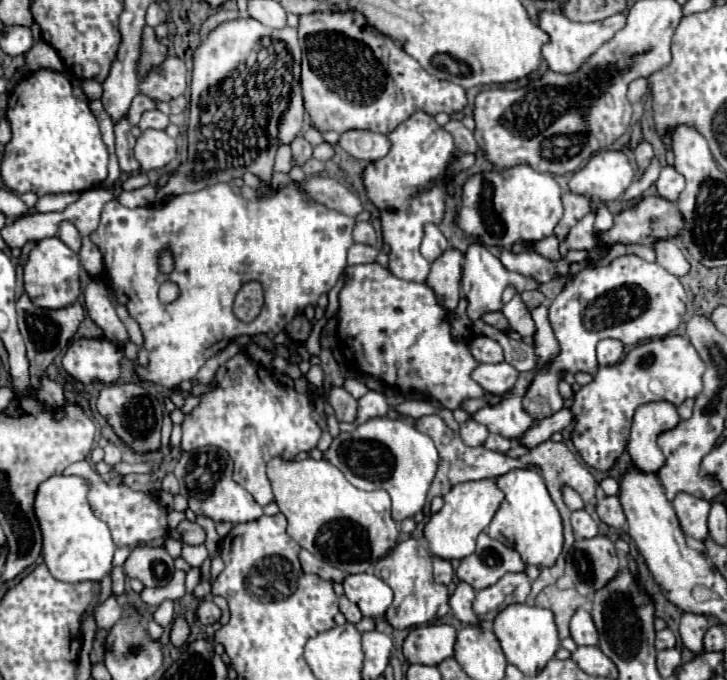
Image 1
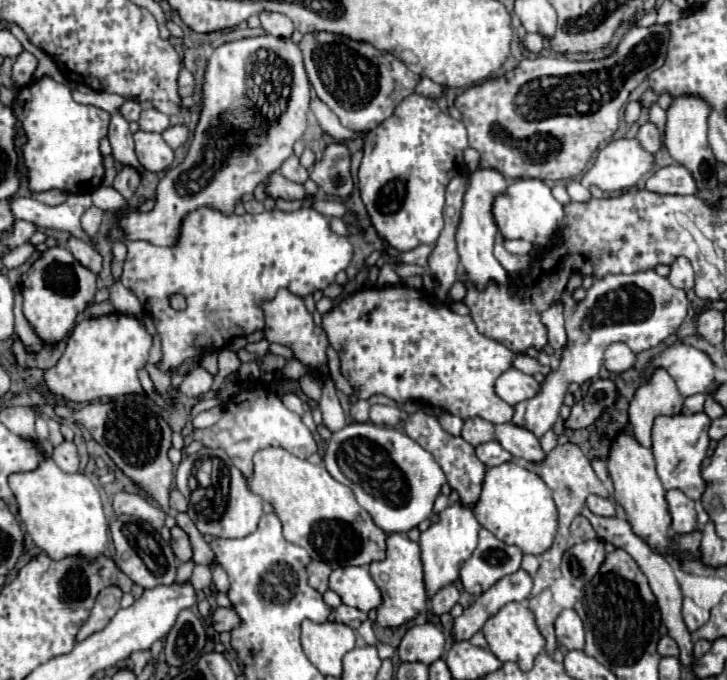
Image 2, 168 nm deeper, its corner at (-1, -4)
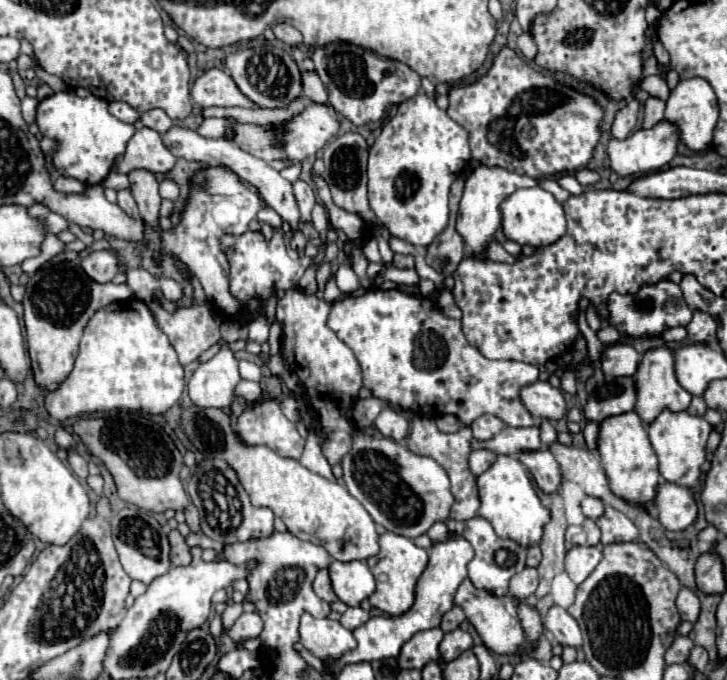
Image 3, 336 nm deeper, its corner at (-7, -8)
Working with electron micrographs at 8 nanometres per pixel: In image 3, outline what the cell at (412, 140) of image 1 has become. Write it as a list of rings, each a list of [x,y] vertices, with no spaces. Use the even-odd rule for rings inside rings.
[[[424,92],[404,100],[398,106],[394,118],[390,118],[376,142],[370,148],[368,158],[368,204],[382,226],[396,238],[406,240],[416,246],[428,246],[442,228],[446,228],[448,220],[448,194],[454,182],[454,176],[462,172],[462,168],[470,162],[470,148],[466,140],[466,130],[450,120],[450,116],[436,106],[432,98]]]

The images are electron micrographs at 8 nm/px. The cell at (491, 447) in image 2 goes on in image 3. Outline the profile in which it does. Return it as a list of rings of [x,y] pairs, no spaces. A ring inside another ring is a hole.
[[[474,450],[470,452],[470,458],[468,458],[468,466],[470,466],[470,472],[474,476],[480,476],[482,472],[488,470],[488,466],[496,460],[496,454],[490,452],[490,450]]]

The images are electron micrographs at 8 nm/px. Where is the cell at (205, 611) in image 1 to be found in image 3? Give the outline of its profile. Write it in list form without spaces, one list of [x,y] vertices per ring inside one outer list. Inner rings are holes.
[[[252,612],[252,614],[242,614],[234,626],[228,630],[228,636],[234,640],[234,642],[242,642],[242,640],[250,640],[250,638],[258,638],[260,632],[264,628],[264,622],[260,618],[258,612]]]

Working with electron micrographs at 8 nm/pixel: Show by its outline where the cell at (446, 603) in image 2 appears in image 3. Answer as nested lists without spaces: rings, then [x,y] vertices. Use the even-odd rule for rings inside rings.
[[[454,606],[450,612],[446,612],[444,614],[444,618],[442,618],[442,624],[440,624],[440,628],[442,628],[442,632],[452,632],[452,630],[456,630],[462,622],[464,622],[464,612],[462,612],[462,608],[460,606]]]

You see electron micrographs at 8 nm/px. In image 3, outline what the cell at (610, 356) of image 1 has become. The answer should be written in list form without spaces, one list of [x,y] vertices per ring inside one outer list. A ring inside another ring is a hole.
[[[614,344],[604,348],[600,356],[600,368],[606,378],[620,378],[620,376],[634,376],[638,370],[640,354],[630,344]]]

